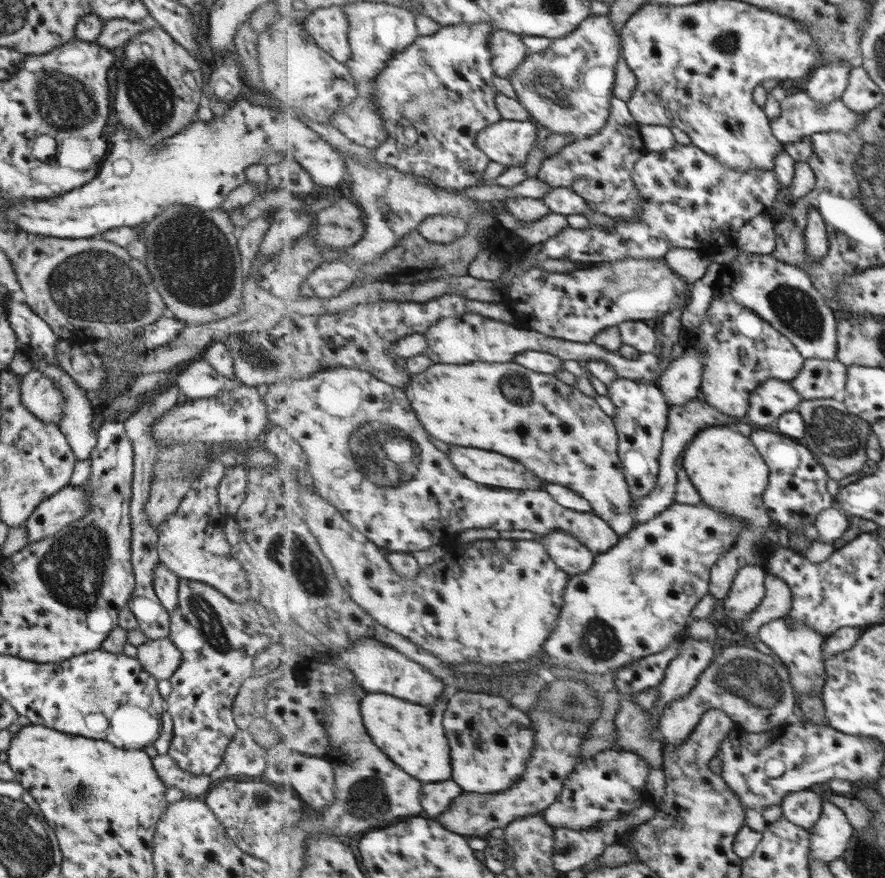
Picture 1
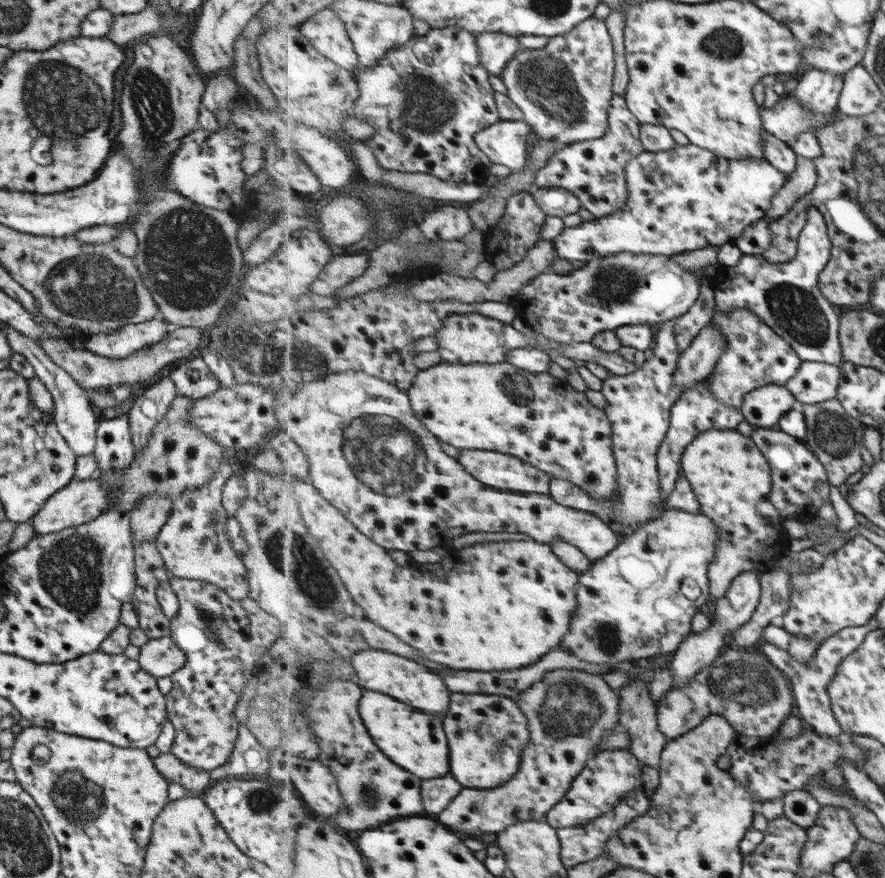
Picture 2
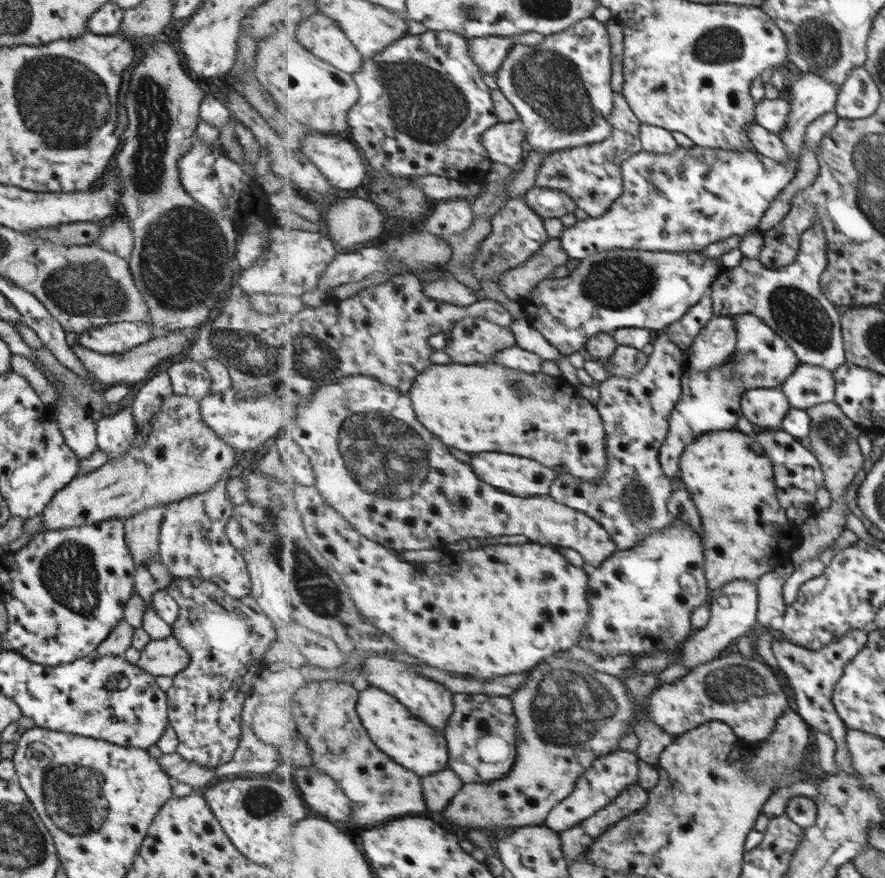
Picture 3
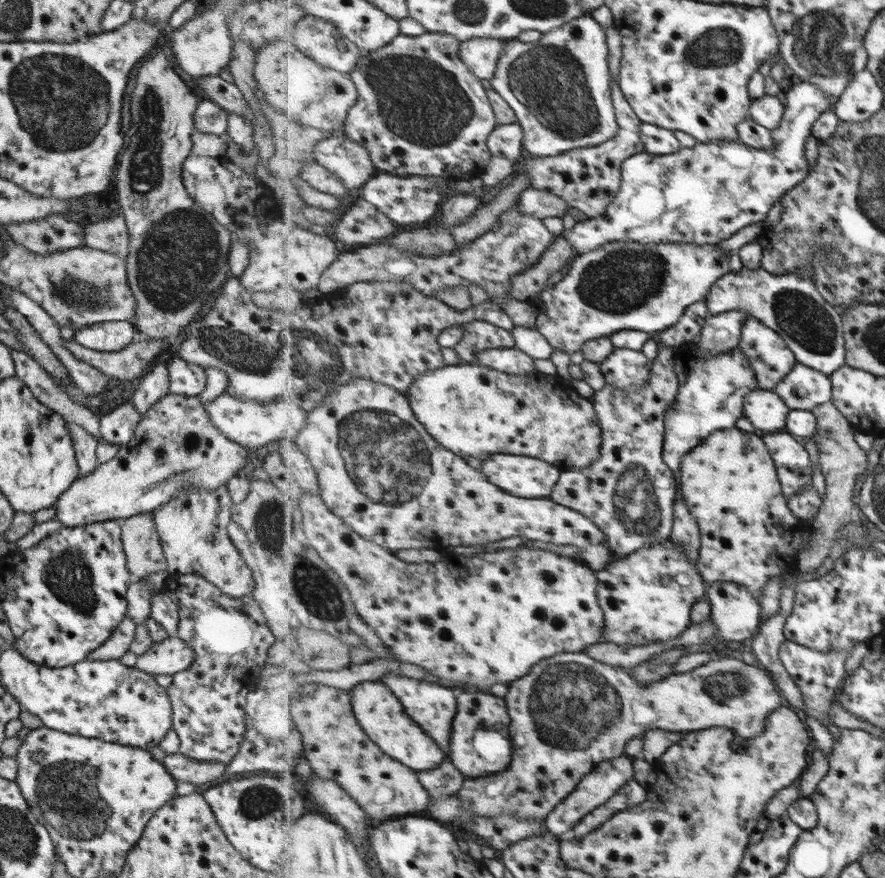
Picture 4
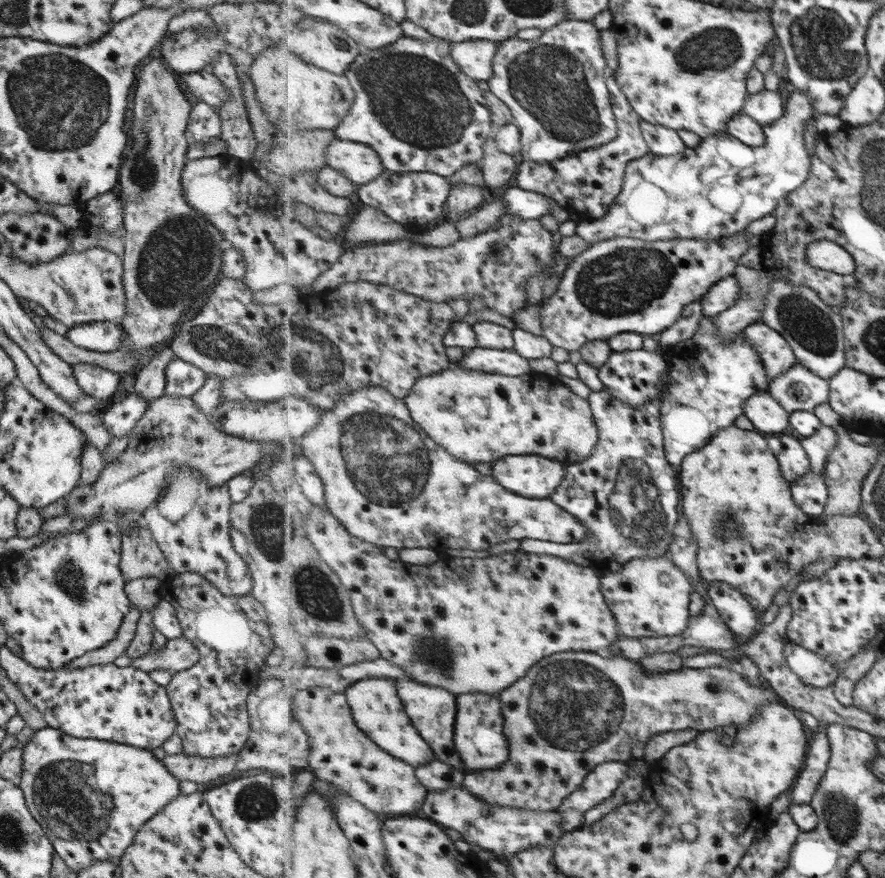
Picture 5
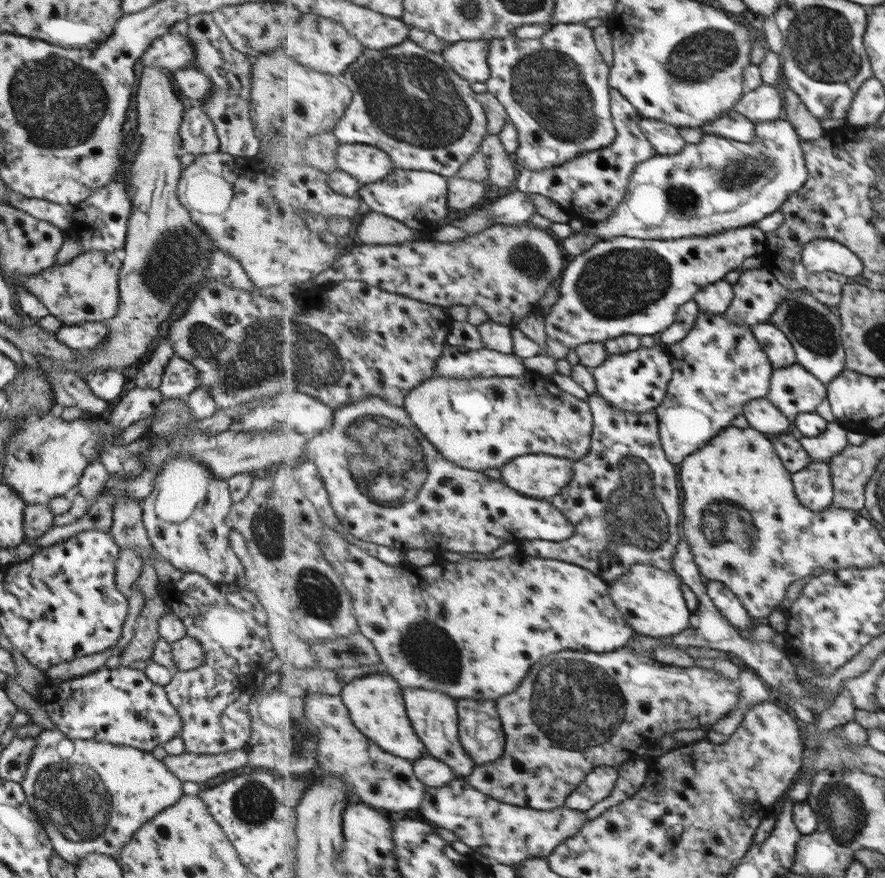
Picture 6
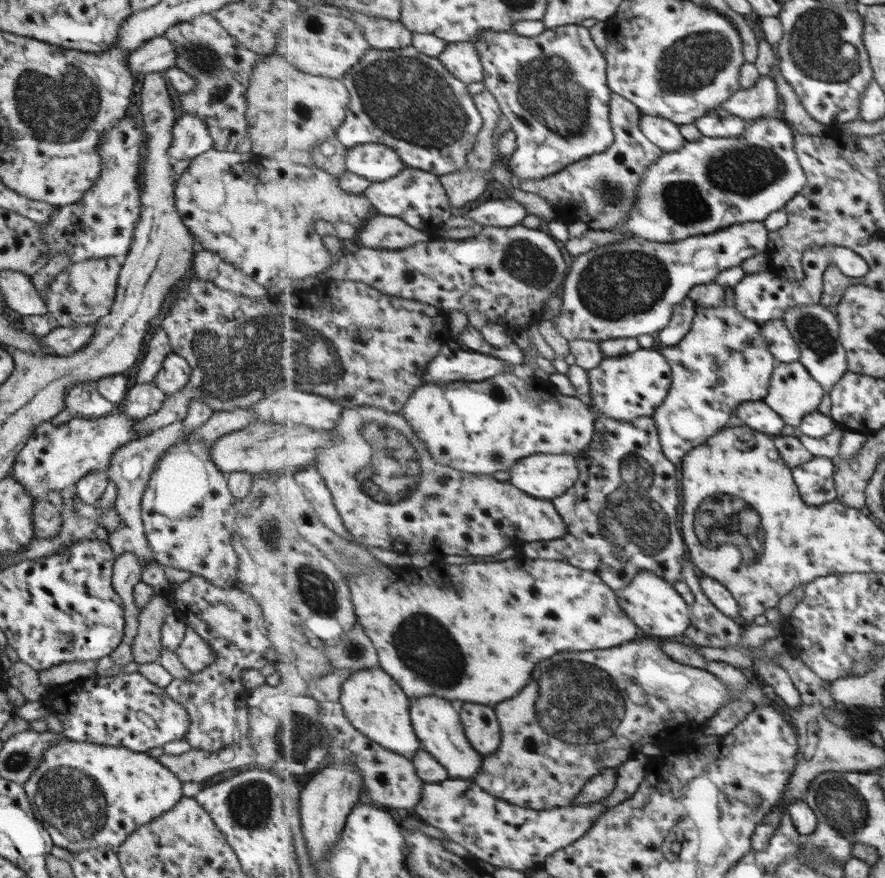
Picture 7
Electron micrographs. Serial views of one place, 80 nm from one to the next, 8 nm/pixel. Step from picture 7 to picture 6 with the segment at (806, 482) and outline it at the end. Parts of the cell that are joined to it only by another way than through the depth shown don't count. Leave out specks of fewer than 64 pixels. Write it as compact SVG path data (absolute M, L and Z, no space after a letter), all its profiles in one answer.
M812 462L792 478L798 499L803 506L812 511L820 511L834 502L834 482L828 462Z

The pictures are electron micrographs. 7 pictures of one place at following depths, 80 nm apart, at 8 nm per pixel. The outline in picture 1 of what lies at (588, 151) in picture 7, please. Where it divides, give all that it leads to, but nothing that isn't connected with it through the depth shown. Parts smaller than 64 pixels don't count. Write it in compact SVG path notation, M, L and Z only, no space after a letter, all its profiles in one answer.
M610 13L591 15L569 36L555 39L547 50L531 53L508 80L532 119L551 134L595 137L611 116L621 44Z

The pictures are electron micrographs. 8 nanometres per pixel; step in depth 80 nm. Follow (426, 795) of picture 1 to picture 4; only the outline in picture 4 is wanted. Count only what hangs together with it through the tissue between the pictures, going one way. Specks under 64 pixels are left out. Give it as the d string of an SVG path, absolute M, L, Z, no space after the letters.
M449 759L434 769L418 771L418 777L433 799L457 794L467 779Z

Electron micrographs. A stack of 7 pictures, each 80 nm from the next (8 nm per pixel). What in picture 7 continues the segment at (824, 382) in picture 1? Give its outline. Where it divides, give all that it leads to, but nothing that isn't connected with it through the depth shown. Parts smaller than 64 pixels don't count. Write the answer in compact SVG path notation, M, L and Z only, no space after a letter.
M778 362L774 377L770 382L770 393L764 402L770 404L775 411L782 415L783 420L788 424L788 428L791 426L799 427L808 414L818 411L826 394L821 383L813 378L801 362L787 364Z

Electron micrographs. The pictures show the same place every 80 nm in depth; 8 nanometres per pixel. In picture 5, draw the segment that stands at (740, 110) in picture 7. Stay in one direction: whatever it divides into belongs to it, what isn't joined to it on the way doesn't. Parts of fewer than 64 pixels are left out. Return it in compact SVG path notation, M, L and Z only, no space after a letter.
M767 88L760 93L749 94L744 113L752 116L763 127L769 127L784 115L783 98L779 92Z

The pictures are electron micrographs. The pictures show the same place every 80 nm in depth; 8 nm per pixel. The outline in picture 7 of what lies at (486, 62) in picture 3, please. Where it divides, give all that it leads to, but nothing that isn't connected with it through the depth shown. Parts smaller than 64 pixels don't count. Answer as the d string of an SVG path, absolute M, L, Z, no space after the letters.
M474 42L448 43L447 48L438 57L451 74L467 84L483 83L486 80L482 57Z

